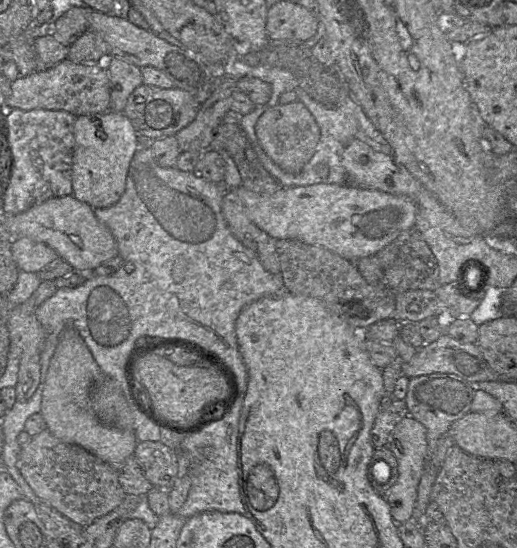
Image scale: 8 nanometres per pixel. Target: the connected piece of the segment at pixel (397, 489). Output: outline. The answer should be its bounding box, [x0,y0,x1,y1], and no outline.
[382,416,428,524]

